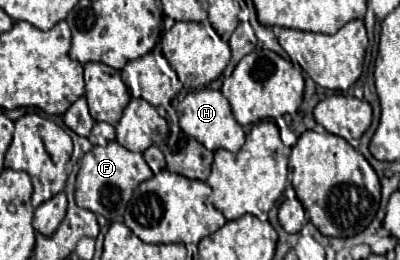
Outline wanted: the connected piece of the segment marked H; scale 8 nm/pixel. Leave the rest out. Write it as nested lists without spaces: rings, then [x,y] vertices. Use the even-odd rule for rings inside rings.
[[[199,89],[199,91],[187,93],[187,97],[179,103],[177,113],[179,113],[181,129],[183,129],[189,137],[193,137],[193,139],[197,139],[199,143],[203,143],[209,151],[217,151],[217,149],[239,151],[241,145],[245,143],[245,131],[243,131],[243,127],[233,119],[231,107],[229,107],[227,99],[221,95],[220,90]]]

